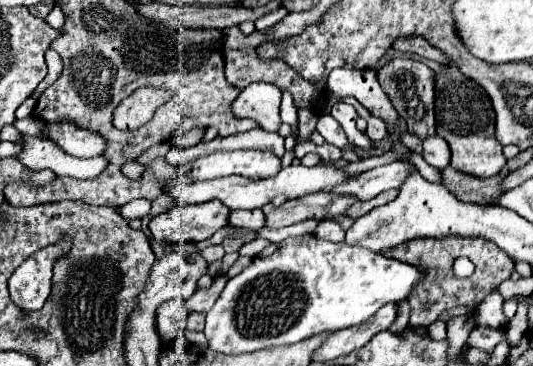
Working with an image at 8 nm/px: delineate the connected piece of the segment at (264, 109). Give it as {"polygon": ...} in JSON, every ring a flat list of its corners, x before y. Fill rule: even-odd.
{"polygon":[[250,83,232,103,236,119,252,119,264,131,278,131,282,91,268,83]]}

